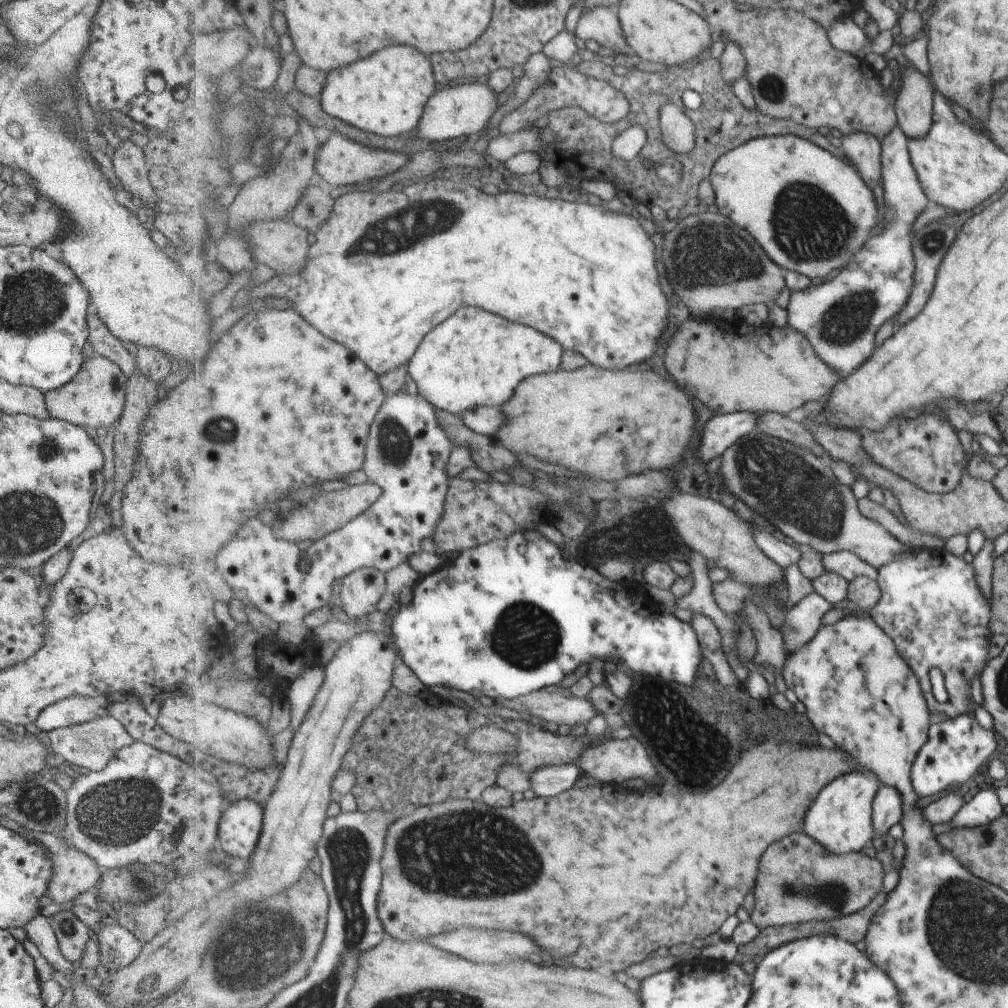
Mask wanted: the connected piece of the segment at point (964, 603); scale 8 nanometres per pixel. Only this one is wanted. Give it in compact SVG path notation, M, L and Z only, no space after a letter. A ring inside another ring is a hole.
M928 544L897 554L876 571L876 580L881 588L881 597L868 614L891 638L903 662L918 679L922 694L927 696L925 700L929 710L935 712L930 714L931 718L936 721L942 715L951 720L973 712L971 702L977 701L977 680L985 670L989 638L987 602L991 602L991 598L985 600L977 590L969 558L957 558L943 547L932 549ZM931 668L937 668L943 677L947 700L941 704L931 693Z

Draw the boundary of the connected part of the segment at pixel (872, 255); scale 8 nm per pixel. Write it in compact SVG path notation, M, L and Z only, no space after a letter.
M895 126L894 130L885 138L881 138L880 179L884 212L879 230L883 230L883 232L871 238L871 242L867 242L867 246L863 246L863 250L859 250L859 254L855 254L855 262L849 262L849 265L843 267L838 274L834 274L819 286L811 285L803 290L791 291L786 309L788 325L793 330L799 330L799 334L803 334L811 342L811 346L814 347L819 358L829 364L831 370L837 370L837 372L841 370L843 374L853 372L871 354L873 336L875 336L877 328L887 318L891 318L893 314L897 314L901 310L901 306L905 304L907 294L911 290L911 274L913 274L911 254L914 254L914 250L911 250L914 244L909 244L911 240L914 240L911 227L918 215L926 208L929 199L926 198L926 194L922 190L917 172L910 159L908 140L898 126Z

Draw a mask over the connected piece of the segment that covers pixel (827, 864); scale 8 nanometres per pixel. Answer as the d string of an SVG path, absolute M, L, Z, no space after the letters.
M800 831L791 834L782 841L775 842L766 854L763 854L762 863L759 866L759 877L754 888L756 906L752 912L752 921L761 929L767 927L781 927L794 923L799 925L804 921L815 920L815 918L839 919L851 916L867 906L869 900L875 898L875 894L881 893L883 888L883 869L881 861L872 856L869 850L861 850L848 853L846 856L821 856L826 853L825 846L819 844L815 838L811 840L808 835Z

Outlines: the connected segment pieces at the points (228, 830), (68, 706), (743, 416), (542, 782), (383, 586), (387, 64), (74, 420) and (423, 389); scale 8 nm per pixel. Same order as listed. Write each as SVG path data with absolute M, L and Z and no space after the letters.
M253 800L229 805L220 824L220 853L243 859L251 857L258 849L264 814L263 806Z
M103 694L99 696L71 696L55 704L47 706L37 714L37 718L31 725L34 731L49 731L57 728L66 728L83 724L87 720L95 720L101 716L107 717L107 698Z
M755 410L715 414L703 428L701 446L697 452L699 460L707 464L737 445L741 438L757 432L756 422L761 415L763 413Z
M559 764L541 767L525 777L531 782L536 797L555 797L571 790L577 779L583 776L579 764Z
M364 568L342 580L337 602L347 617L361 619L375 611L375 606L387 592L387 576L377 568Z
M389 46L371 58L328 74L322 105L331 117L381 137L408 134L417 129L427 102L435 96L435 72L429 58L411 46Z
M93 355L81 364L72 380L59 389L43 393L43 406L49 419L57 419L93 433L95 429L109 430L116 425L124 404L126 378L107 358Z
M469 306L427 334L408 371L420 395L437 409L462 417L479 406L505 404L527 378L559 371L564 353L559 342L535 328Z

